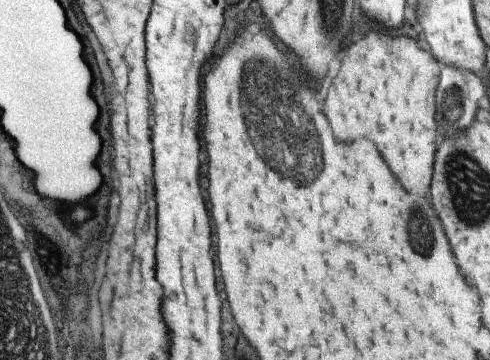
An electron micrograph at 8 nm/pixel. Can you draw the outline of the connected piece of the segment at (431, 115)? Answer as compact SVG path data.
M377 29L361 33L361 39L343 51L343 59L331 79L323 105L335 139L365 135L375 143L407 191L427 191L437 135L434 93L441 71L439 63L429 51L419 49L417 40L400 34L391 37Z

